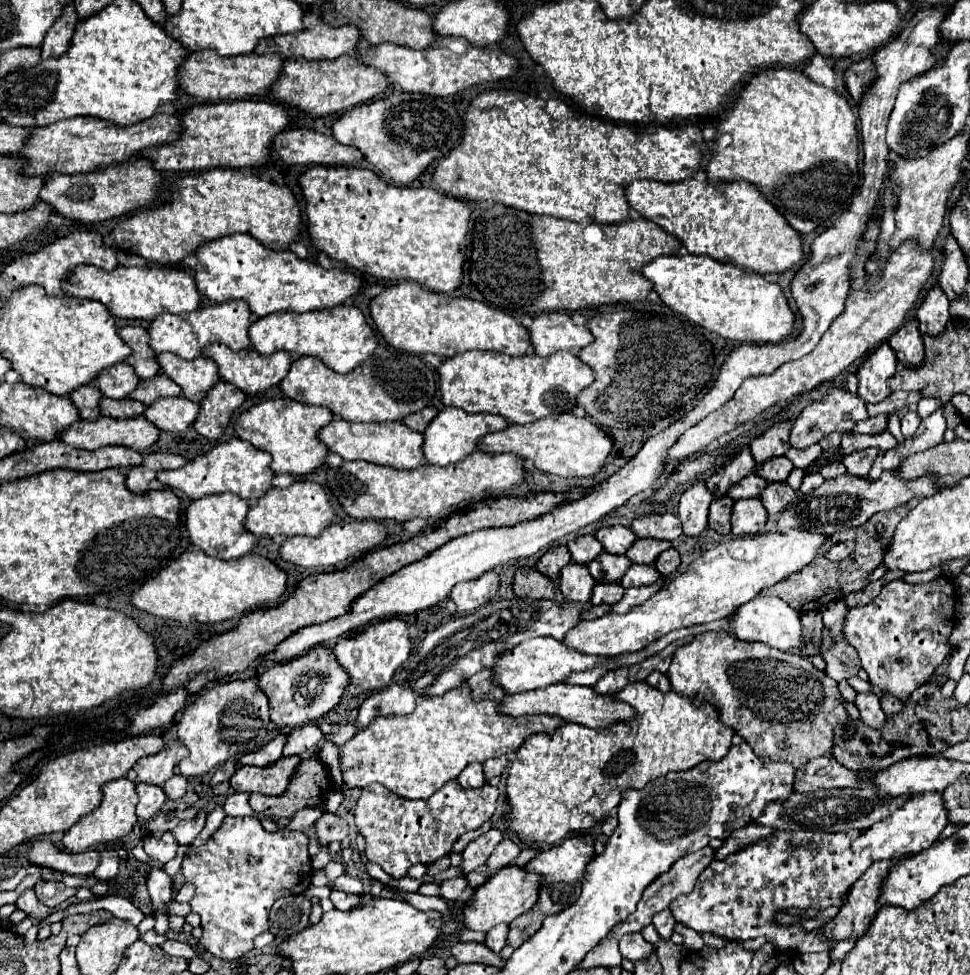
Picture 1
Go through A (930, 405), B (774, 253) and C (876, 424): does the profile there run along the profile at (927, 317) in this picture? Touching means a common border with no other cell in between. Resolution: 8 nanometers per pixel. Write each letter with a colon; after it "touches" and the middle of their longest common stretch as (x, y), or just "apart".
A: apart
B: apart
C: apart

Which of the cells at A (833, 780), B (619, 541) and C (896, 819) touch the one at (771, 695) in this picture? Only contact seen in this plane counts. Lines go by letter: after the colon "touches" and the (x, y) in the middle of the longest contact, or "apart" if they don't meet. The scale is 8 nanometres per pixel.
A: touches (811, 758)
B: apart
C: apart

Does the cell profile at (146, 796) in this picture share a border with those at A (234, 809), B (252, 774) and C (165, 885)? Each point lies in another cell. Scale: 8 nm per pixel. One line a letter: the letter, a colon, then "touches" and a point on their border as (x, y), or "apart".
A: apart
B: apart
C: apart

